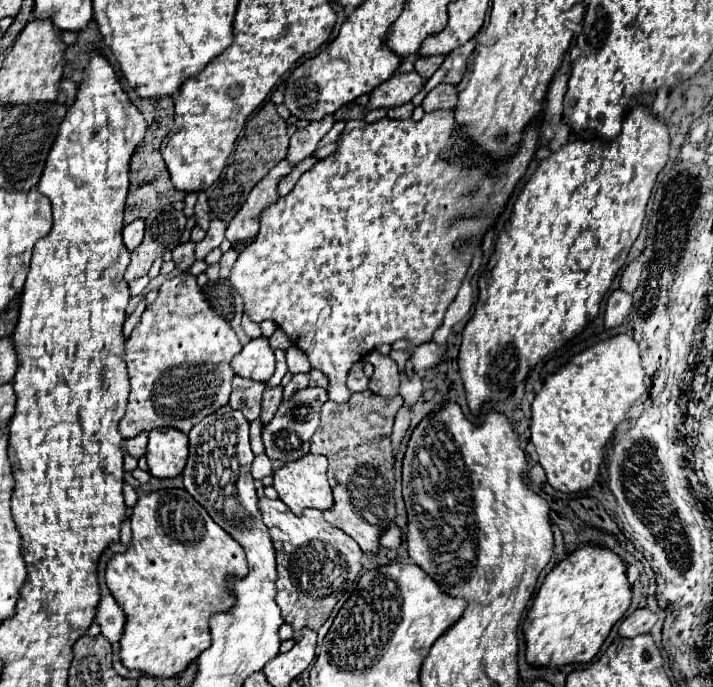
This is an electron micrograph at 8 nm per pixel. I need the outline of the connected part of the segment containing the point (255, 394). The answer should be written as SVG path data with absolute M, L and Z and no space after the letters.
M235 375L233 377L233 391L231 391L229 405L237 407L239 411L243 411L243 415L249 421L259 419L263 389L265 389L265 383L253 381L253 379L247 379L247 377L241 377L241 375Z

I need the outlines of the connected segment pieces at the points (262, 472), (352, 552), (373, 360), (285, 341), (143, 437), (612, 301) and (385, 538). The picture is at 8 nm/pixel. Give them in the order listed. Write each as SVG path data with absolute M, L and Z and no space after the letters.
M257 455L255 461L253 461L253 465L251 465L251 475L255 479L263 479L263 477L271 475L271 461L269 461L269 457Z
M261 499L259 511L269 527L271 541L277 551L277 605L285 623L293 627L293 639L301 637L301 629L307 625L319 629L335 603L341 597L345 583L355 581L361 575L361 549L341 529L325 521L319 509L305 509L303 515L295 515L281 499Z
M371 351L365 357L365 361L369 361L375 367L375 373L369 379L369 389L373 393L377 393L377 395L383 395L383 397L397 395L397 389L399 389L399 371L397 371L395 361L391 357L379 355L377 351Z
M275 329L275 333L269 337L269 341L271 341L271 347L273 349L289 349L291 347L291 341L289 341L289 337L285 335L285 331L283 329Z
M139 433L137 437L133 437L133 439L127 439L127 447L125 447L125 451L129 453L129 455L133 455L133 457L143 457L145 455L145 449L147 449L147 433Z
M615 289L605 305L605 325L619 327L631 311L631 293L623 289Z
M397 525L389 527L389 529L385 531L385 535L381 535L381 537L379 537L379 543L381 543L381 547L397 549L397 547L399 547L399 543L401 543L401 531L399 531L399 527L397 527Z

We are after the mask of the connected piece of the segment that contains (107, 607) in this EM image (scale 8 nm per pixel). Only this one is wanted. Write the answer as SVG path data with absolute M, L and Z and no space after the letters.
M105 595L97 605L95 623L101 627L101 635L105 635L111 643L119 641L125 629L125 611L115 601L113 595Z

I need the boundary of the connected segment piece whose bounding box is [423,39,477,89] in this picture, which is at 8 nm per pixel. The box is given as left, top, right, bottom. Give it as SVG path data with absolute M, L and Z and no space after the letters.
M469 39L463 47L451 51L451 53L445 57L445 61L441 63L441 69L437 69L437 71L433 73L433 77L423 85L423 89L433 89L433 87L439 85L439 83L457 85L457 83L463 79L463 75L465 75L467 59L469 59L475 43L477 43L475 39Z

